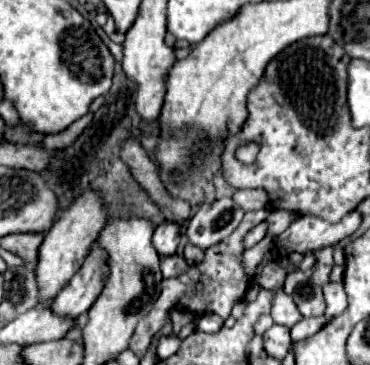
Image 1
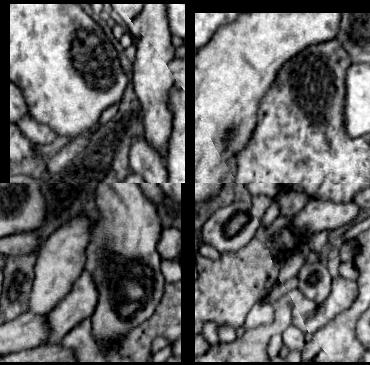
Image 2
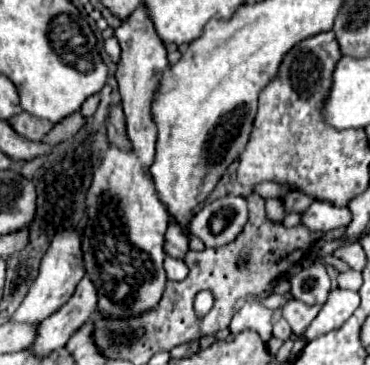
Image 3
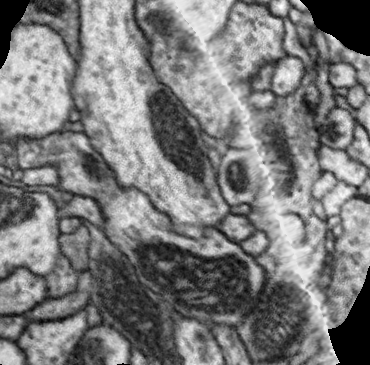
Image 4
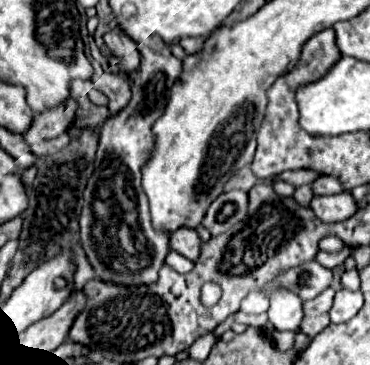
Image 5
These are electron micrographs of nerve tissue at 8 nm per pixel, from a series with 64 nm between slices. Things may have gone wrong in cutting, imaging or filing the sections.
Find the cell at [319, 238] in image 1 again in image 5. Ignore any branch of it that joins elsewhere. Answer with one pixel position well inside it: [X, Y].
[338, 208]

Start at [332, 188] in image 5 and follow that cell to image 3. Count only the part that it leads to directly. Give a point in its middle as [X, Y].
[295, 201]

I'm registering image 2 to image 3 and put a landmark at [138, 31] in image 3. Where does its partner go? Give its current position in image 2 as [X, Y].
[145, 27]

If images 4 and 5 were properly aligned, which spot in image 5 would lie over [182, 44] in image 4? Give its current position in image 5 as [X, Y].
[307, 95]

